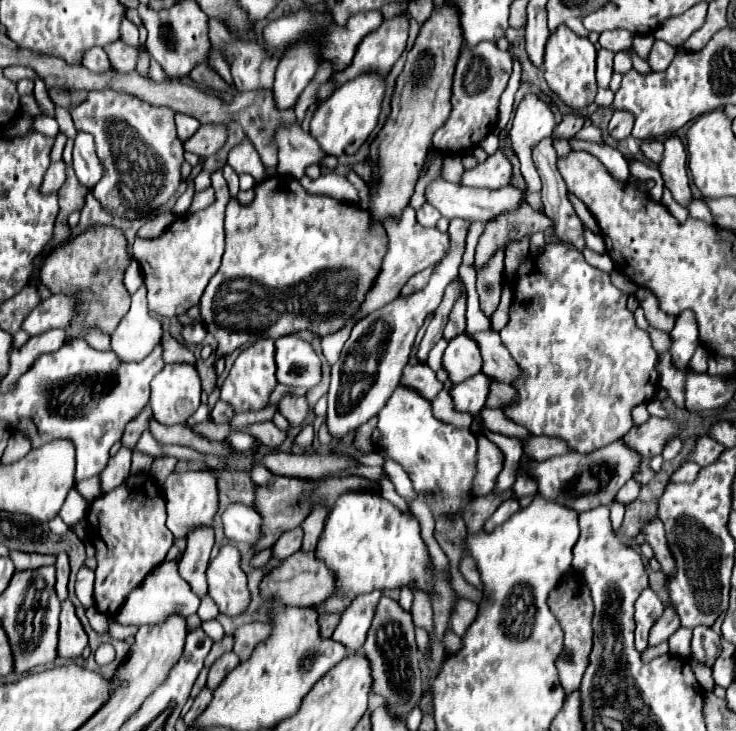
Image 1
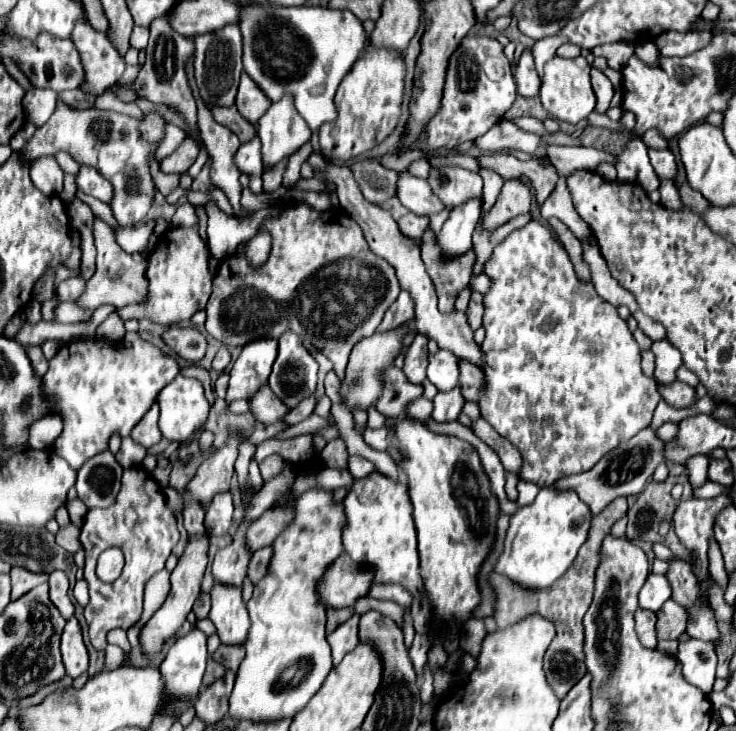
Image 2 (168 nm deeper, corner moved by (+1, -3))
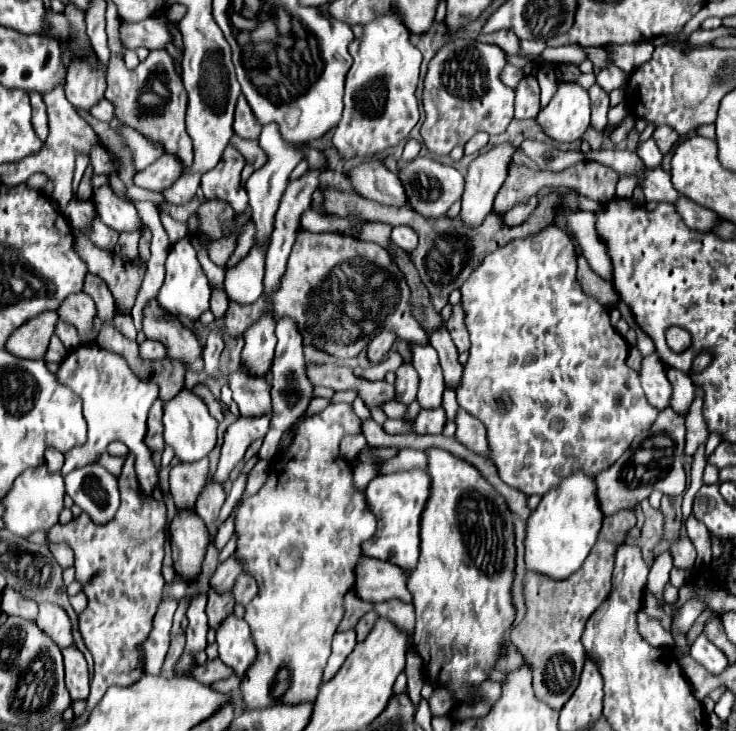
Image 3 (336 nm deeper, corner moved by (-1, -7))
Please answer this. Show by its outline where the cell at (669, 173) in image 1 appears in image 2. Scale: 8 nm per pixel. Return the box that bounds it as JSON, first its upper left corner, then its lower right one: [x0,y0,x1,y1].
[649,149,677,181]

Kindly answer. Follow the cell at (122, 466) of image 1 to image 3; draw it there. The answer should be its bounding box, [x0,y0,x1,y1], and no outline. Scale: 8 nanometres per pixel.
[65,463,119,523]

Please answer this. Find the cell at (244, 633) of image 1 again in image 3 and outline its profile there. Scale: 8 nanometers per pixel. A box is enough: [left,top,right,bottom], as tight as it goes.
[189,659,233,685]

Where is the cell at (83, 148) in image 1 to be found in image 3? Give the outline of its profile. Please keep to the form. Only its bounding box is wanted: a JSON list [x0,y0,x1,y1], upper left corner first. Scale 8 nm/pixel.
[93,187,143,231]

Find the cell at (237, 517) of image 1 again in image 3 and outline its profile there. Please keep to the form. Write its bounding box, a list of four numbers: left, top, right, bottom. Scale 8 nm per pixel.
[195,481,225,535]

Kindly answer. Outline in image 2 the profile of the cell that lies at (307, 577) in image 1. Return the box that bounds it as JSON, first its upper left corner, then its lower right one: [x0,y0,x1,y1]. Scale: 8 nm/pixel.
[317,555,371,607]

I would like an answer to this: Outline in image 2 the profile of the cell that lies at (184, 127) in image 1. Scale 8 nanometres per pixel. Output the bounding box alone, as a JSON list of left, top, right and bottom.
[157,123,187,159]

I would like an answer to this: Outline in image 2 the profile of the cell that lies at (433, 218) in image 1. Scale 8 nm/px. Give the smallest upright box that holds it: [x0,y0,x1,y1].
[397,213,429,239]

